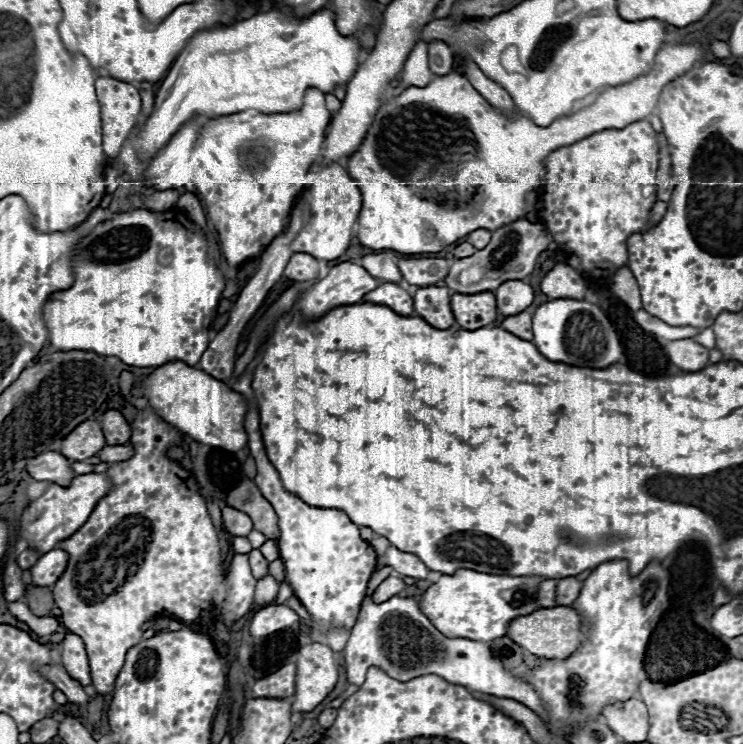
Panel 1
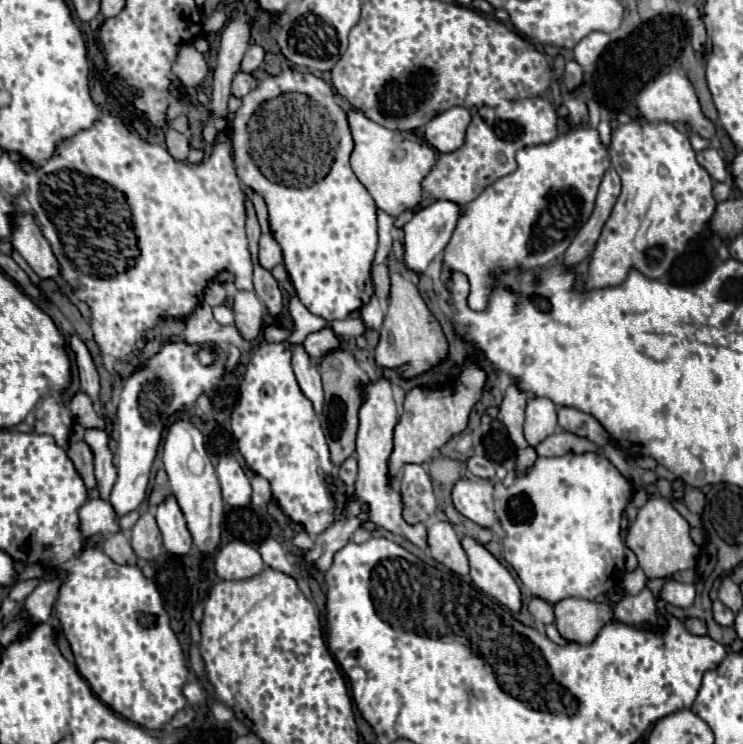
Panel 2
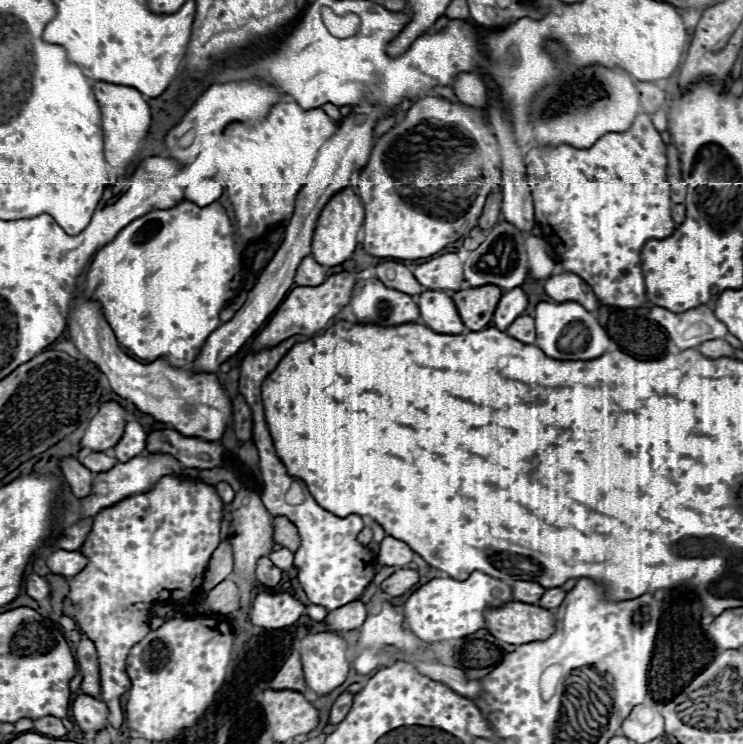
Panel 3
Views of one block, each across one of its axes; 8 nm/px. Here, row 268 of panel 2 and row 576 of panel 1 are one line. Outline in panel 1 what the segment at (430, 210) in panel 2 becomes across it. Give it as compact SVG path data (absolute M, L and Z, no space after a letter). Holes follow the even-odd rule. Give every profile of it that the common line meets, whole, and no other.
M390 546L382 556L378 556L378 562L384 566L392 566L402 576L410 576L416 580L422 580L428 574L428 568L420 562L416 554L406 554L394 546Z

